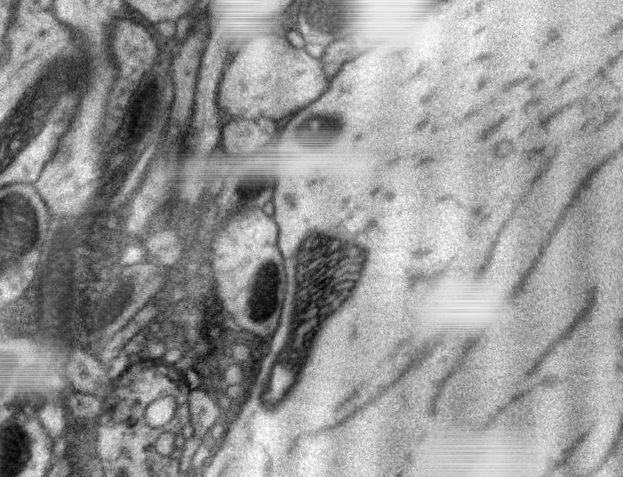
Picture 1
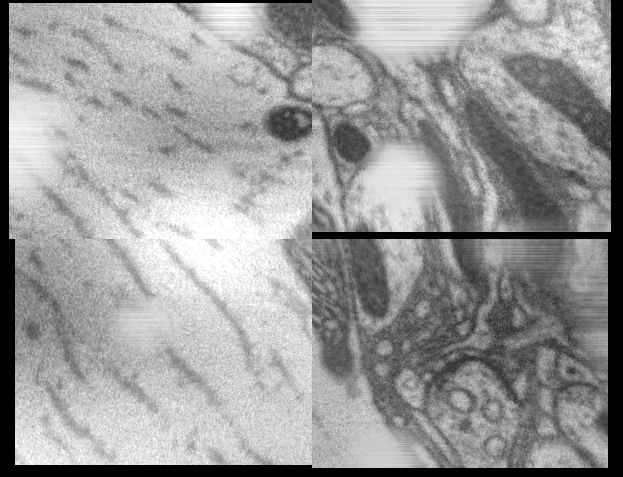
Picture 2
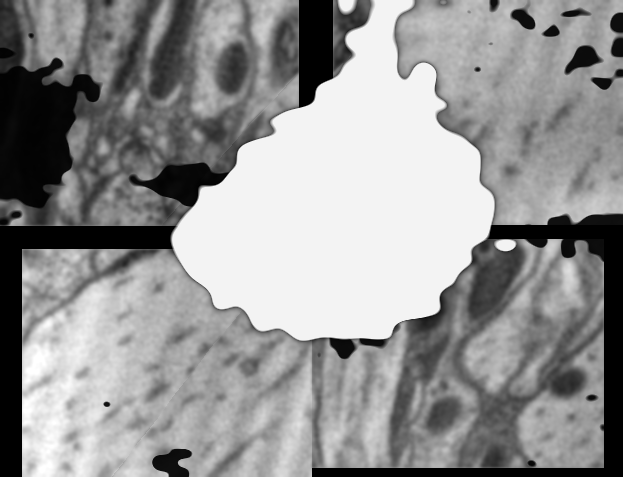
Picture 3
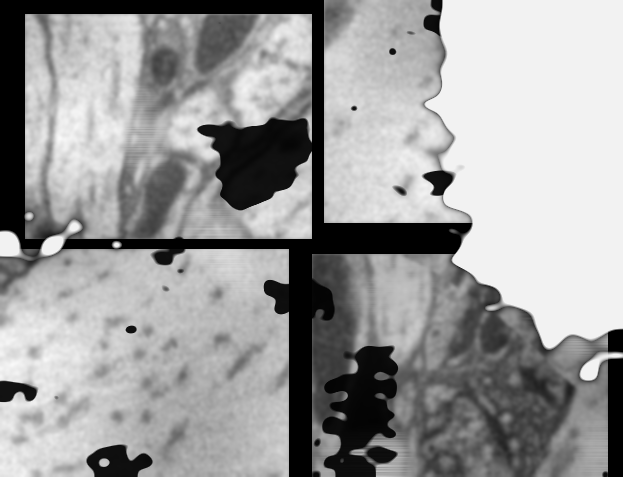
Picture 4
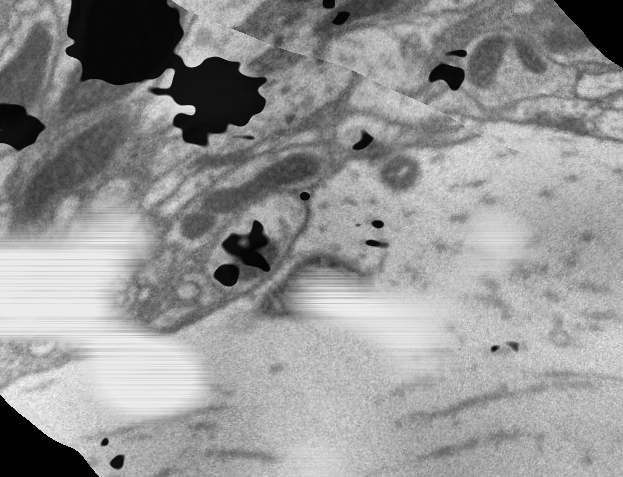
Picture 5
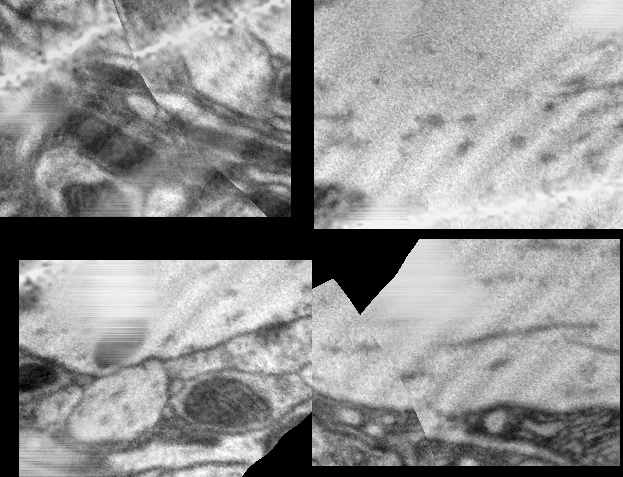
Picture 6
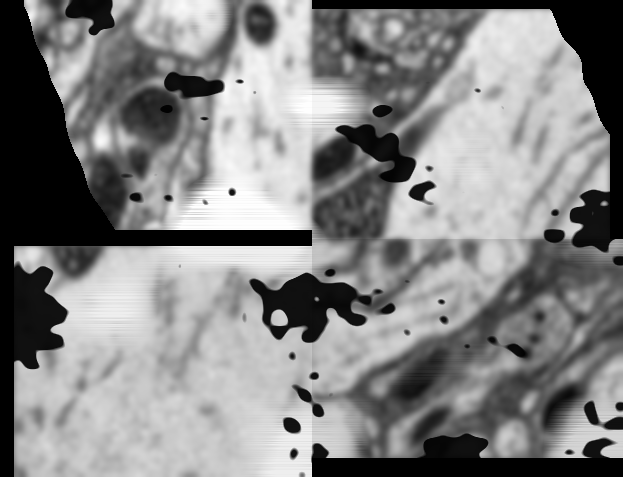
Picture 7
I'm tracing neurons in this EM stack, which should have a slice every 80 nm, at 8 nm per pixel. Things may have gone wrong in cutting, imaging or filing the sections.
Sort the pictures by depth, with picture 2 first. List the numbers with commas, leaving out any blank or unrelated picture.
2, 6, 1, 7, 5, 3, 4

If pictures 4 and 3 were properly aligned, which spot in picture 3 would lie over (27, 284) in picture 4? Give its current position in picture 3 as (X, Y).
(68, 313)

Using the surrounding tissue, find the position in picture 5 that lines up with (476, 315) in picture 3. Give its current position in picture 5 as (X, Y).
(356, 10)

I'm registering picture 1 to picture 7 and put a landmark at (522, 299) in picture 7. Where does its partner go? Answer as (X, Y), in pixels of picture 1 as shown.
(123, 216)

